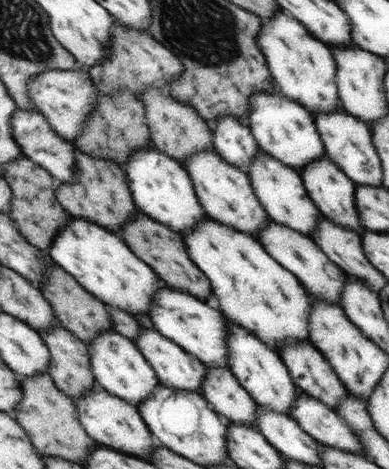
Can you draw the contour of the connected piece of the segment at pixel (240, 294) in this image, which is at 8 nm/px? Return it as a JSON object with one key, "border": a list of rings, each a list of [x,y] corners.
{"border":[[[206,217],[197,224],[196,228],[186,231],[182,235],[190,260],[209,278],[213,290],[213,302],[224,317],[249,330],[272,350],[278,351],[279,346],[286,341],[310,342],[308,317],[312,298],[299,278],[270,258],[254,236],[242,231],[236,232],[234,228],[230,228],[224,223],[220,224],[210,217]]]}

